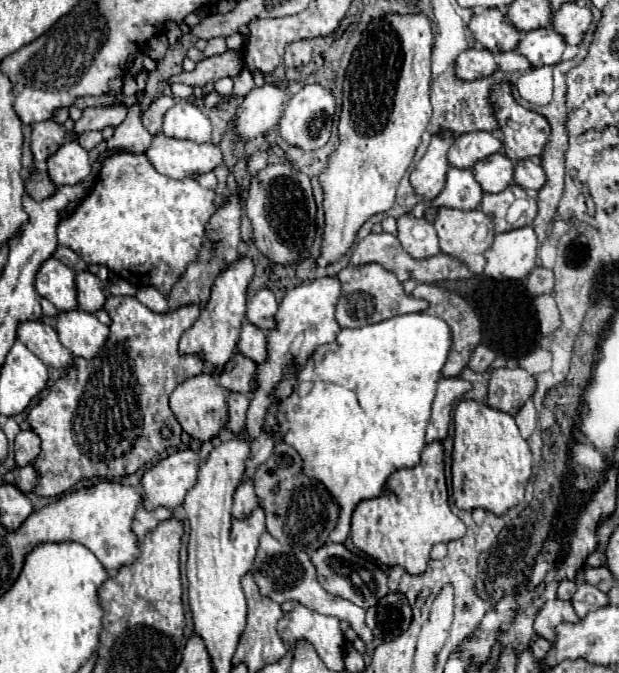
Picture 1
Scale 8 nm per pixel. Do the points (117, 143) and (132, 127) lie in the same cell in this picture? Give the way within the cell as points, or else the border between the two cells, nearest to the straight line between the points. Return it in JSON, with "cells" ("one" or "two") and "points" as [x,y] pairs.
{"cells":"one","points":[[127,137]]}

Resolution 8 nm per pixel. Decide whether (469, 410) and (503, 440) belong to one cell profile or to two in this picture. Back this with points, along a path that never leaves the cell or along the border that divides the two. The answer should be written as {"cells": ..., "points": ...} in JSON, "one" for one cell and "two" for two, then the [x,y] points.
{"cells":"one","points":[[503,442]]}

